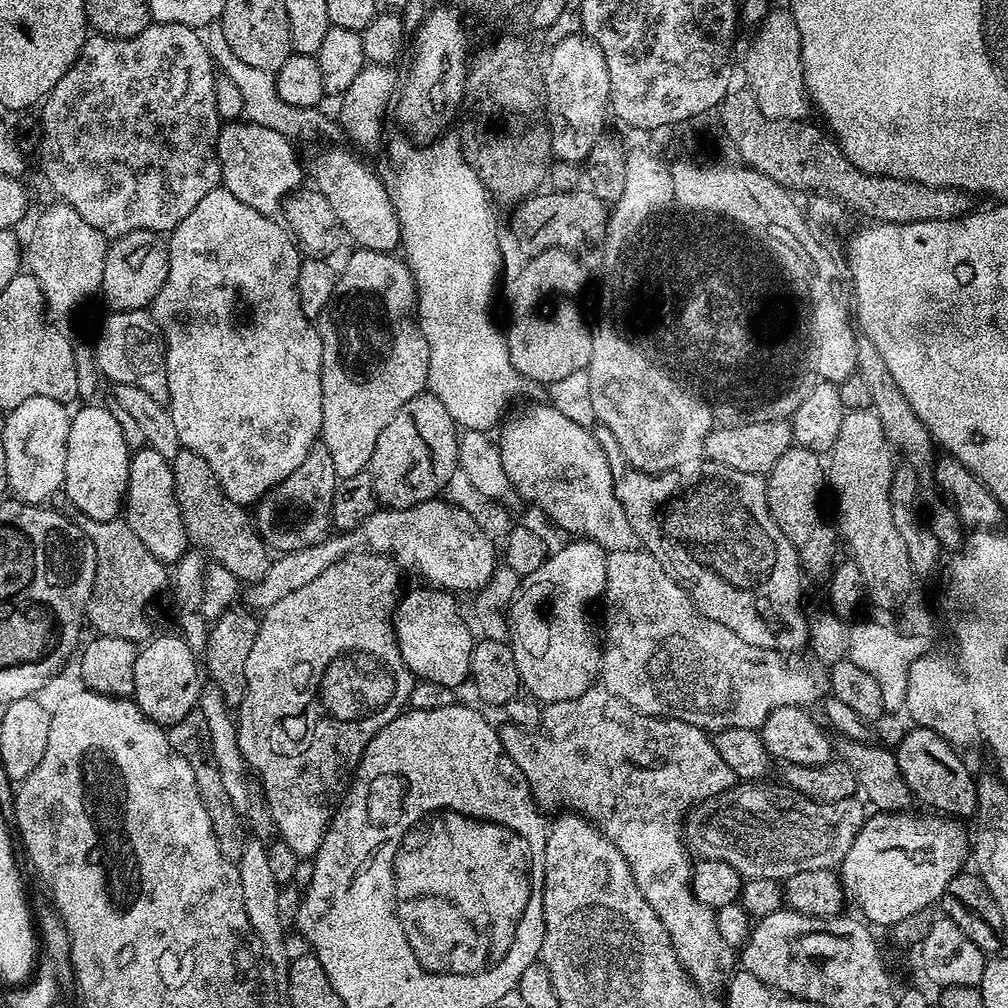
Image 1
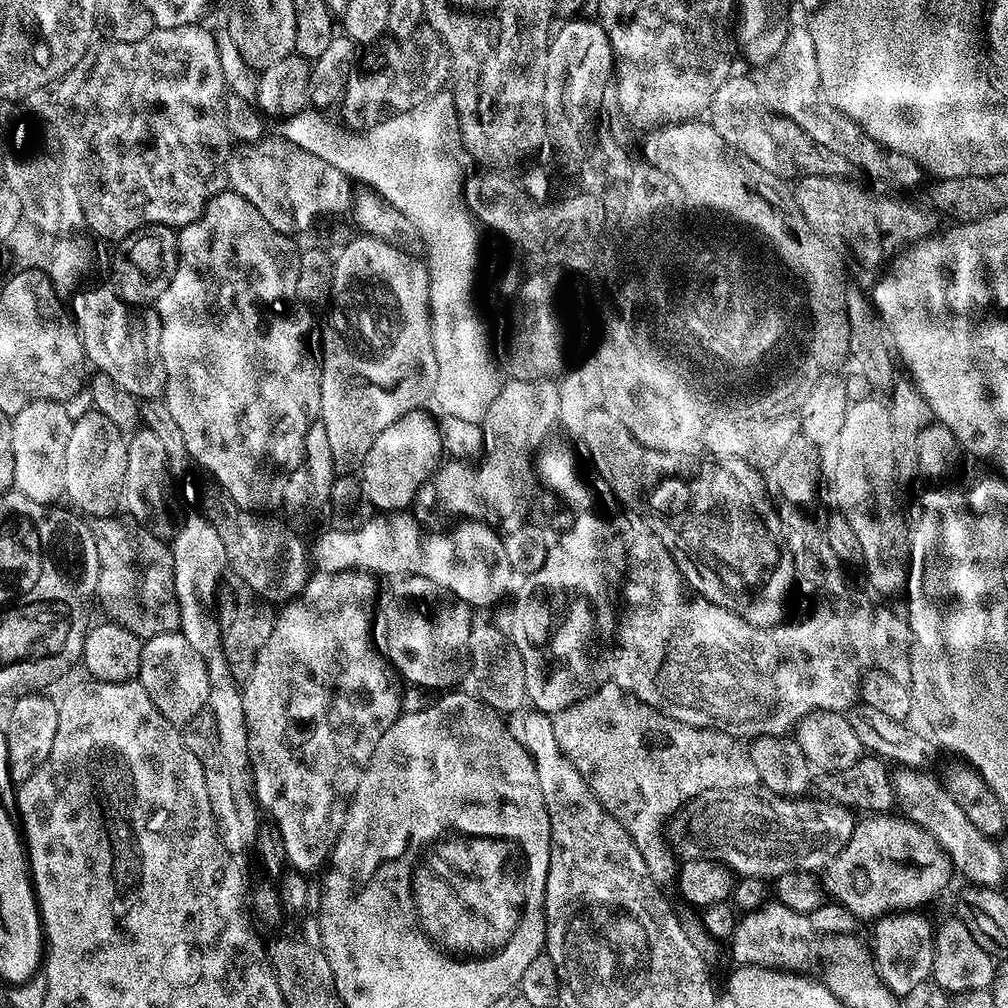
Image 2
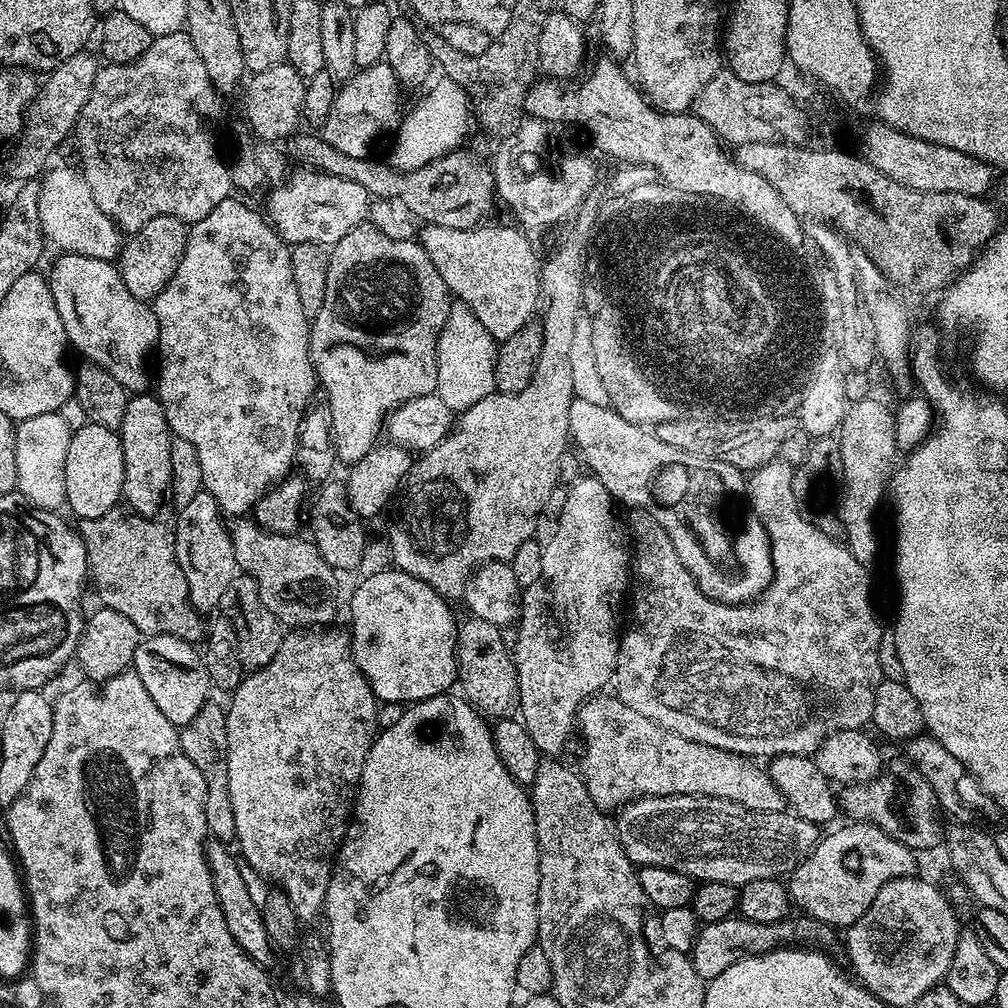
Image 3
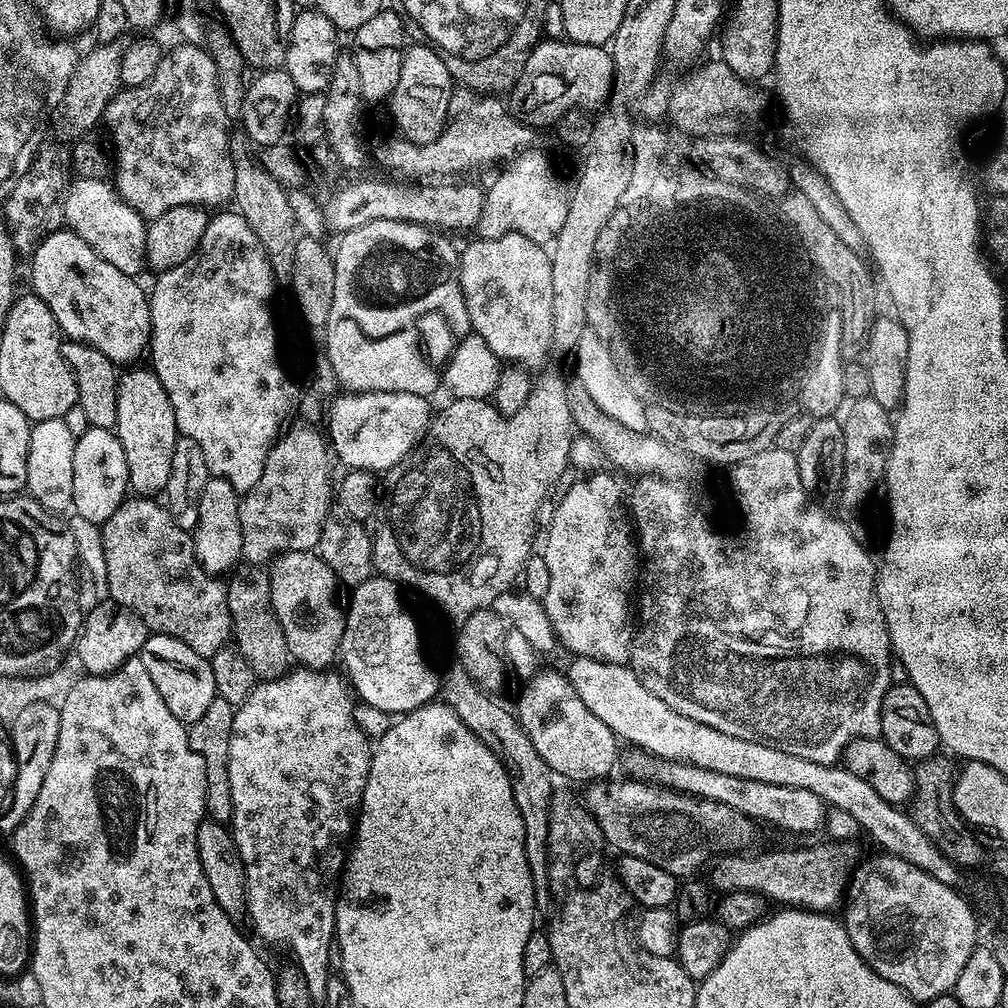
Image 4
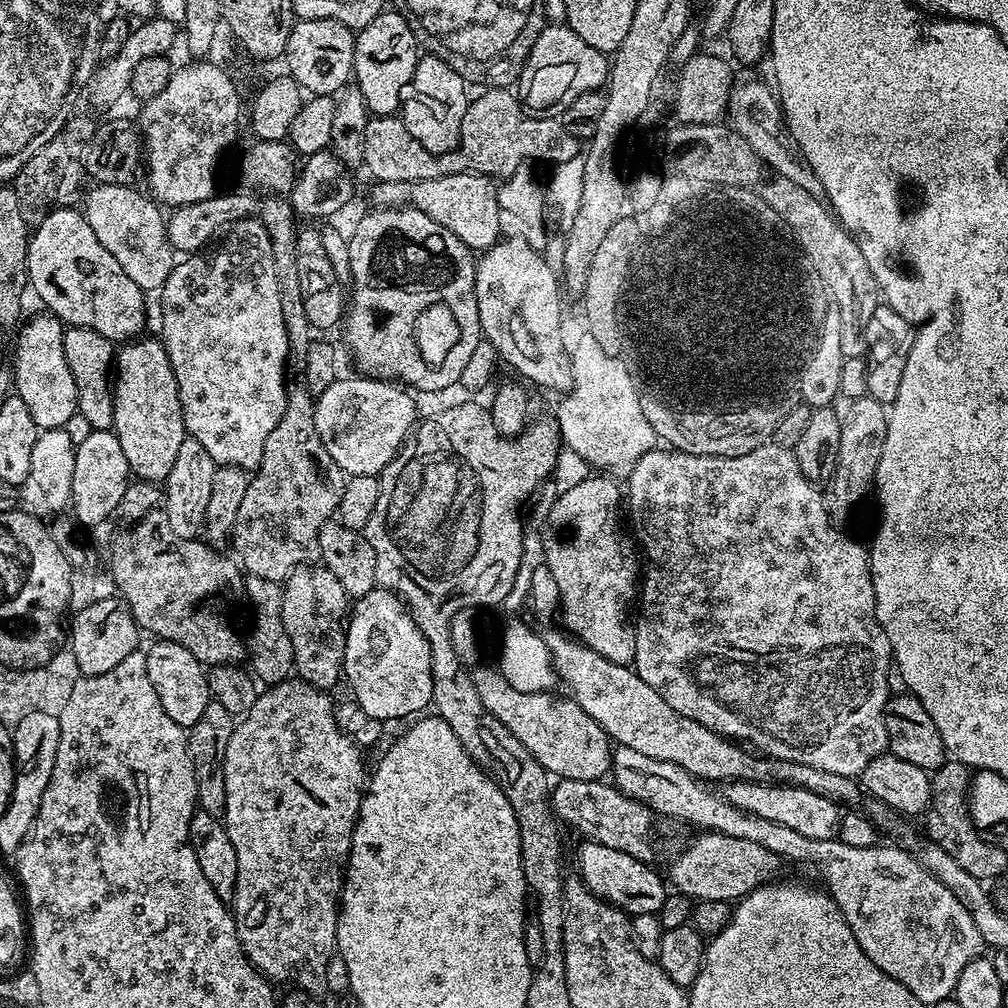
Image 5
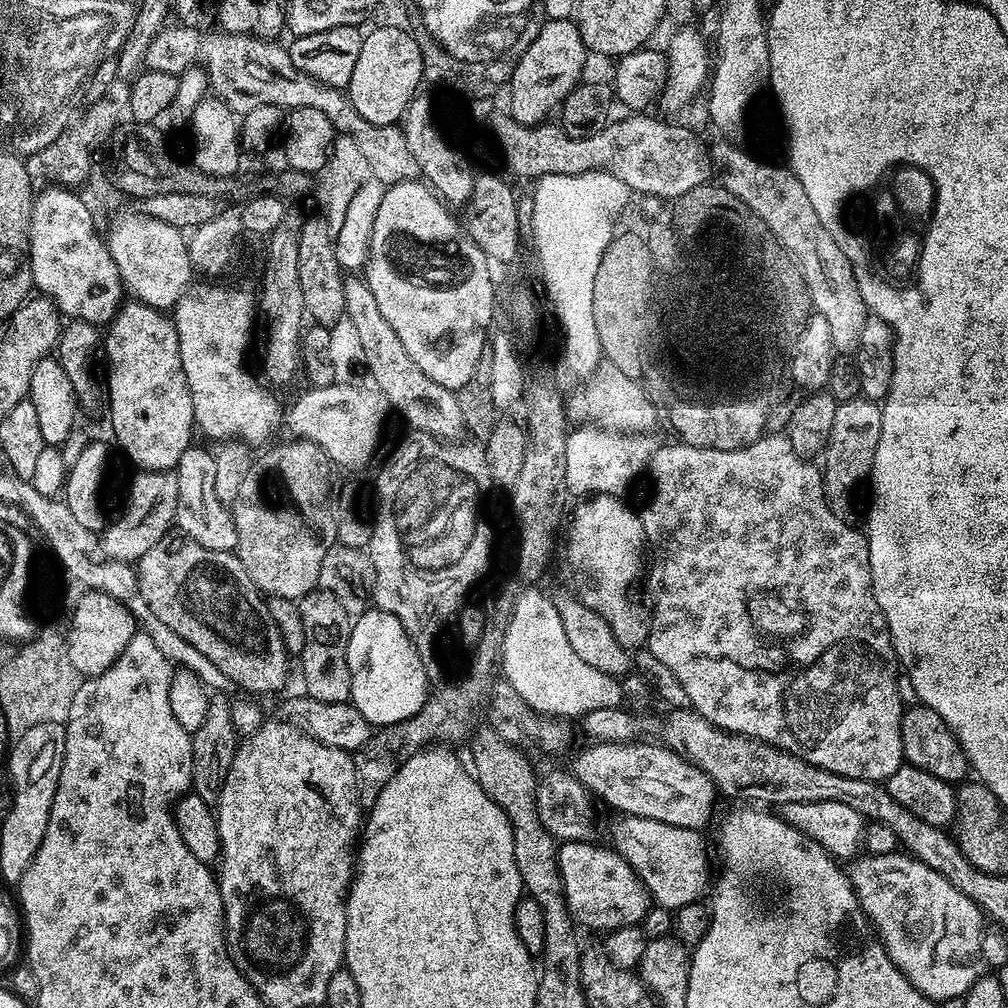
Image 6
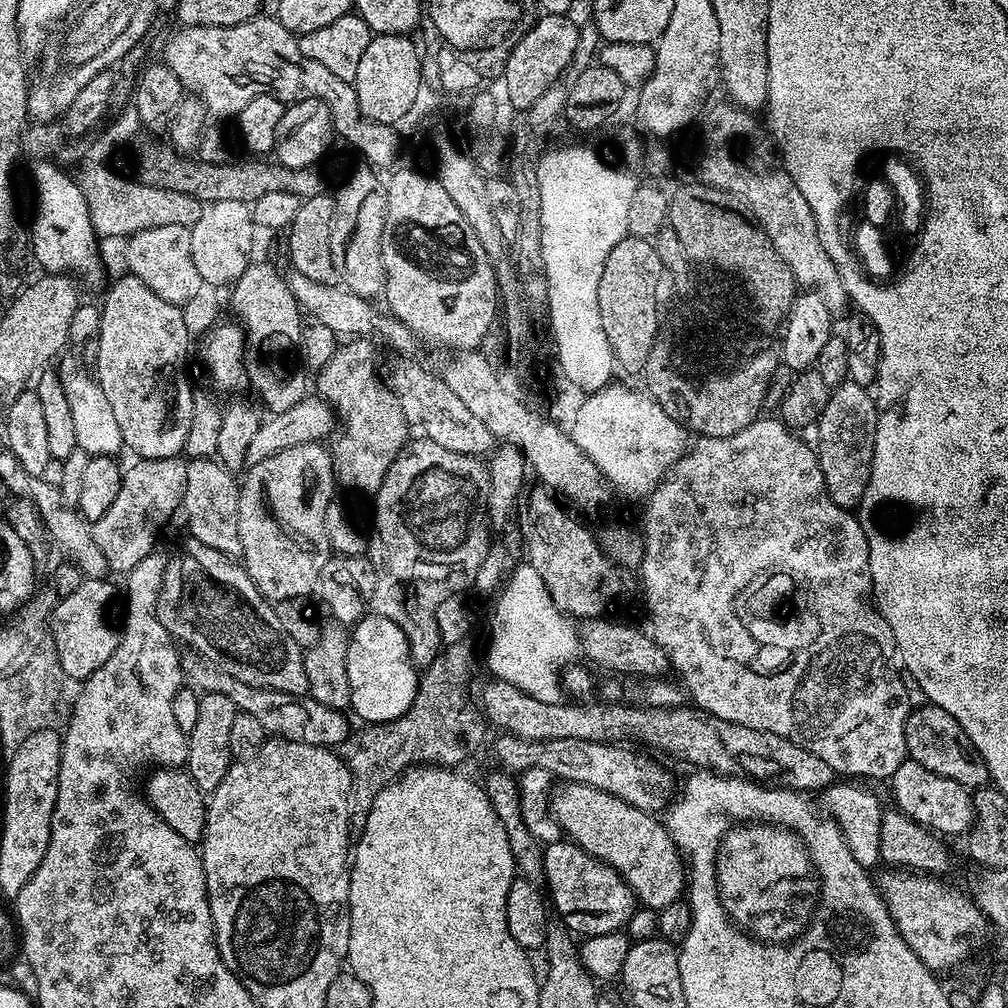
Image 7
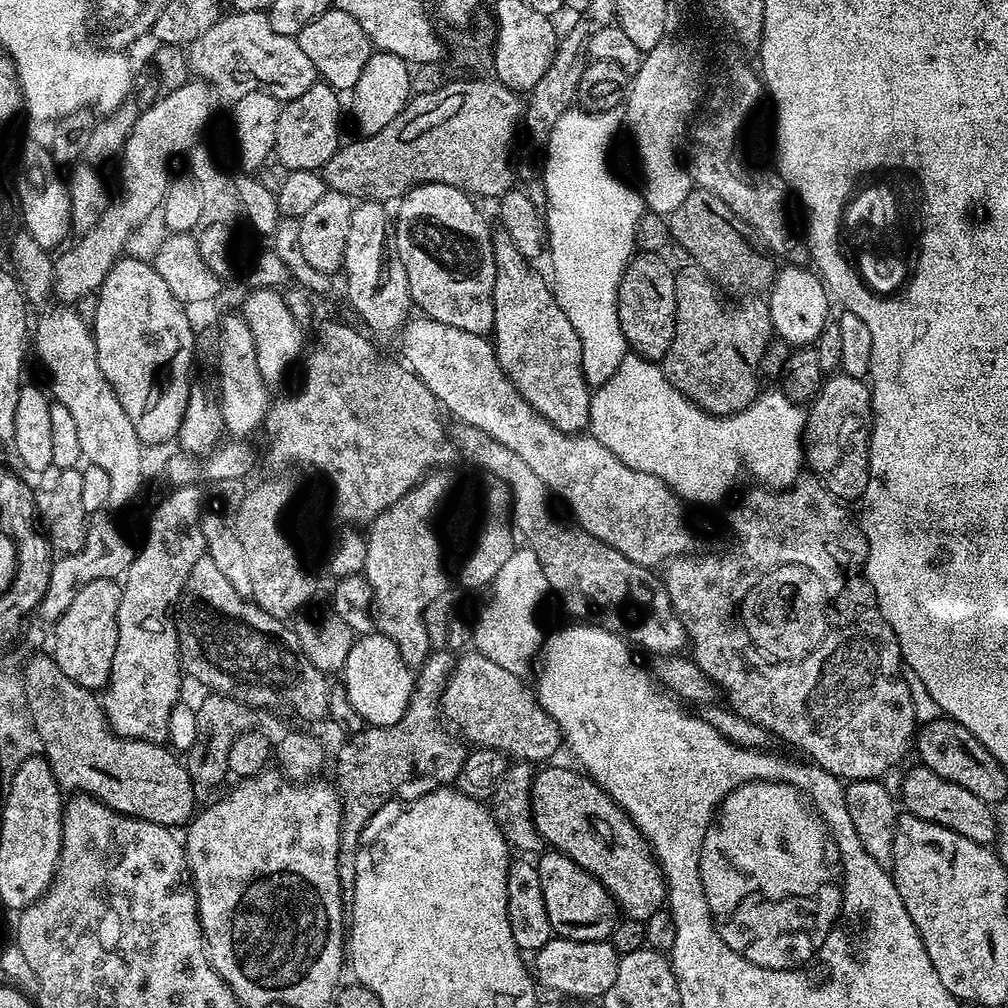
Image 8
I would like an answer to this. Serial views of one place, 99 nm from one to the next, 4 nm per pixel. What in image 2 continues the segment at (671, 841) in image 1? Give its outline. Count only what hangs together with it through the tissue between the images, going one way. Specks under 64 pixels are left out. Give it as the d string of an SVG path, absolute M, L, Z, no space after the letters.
M615 682L601 683L595 692L582 697L582 699L571 704L566 710L555 713L552 716L552 725L554 726L554 738L558 738L558 746L563 750L564 757L579 770L582 778L588 784L588 788L596 795L602 807L630 834L630 838L638 846L638 850L642 854L646 866L652 871L653 876L657 878L663 878L668 871L670 871L669 873L673 871L672 860L674 861L674 856L662 837L662 827L679 808L691 802L695 796L701 796L703 792L725 792L726 790L734 790L735 788L752 790L760 784L758 766L754 766L751 751L737 737L727 736L721 732L714 732L703 728L691 728L688 724L679 724L676 720L663 716L663 714L658 710L654 710L650 705L642 704L639 700L629 696Z

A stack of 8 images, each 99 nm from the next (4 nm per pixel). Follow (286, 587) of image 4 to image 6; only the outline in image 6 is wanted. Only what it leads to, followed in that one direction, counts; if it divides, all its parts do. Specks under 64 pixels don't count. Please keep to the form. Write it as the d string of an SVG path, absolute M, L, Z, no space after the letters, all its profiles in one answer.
M317 590L306 594L298 601L302 630L304 631L304 645L298 653L300 672L304 675L306 696L318 702L346 703L351 701L350 670L346 662L346 650L352 633L353 617L334 598L334 594Z

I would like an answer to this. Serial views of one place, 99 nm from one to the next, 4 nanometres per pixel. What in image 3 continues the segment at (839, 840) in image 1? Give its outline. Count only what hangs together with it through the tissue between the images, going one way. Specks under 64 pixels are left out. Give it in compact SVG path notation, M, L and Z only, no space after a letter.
M644 796L623 805L618 815L614 831L633 864L678 870L696 882L713 880L739 886L755 880L787 877L811 854L822 835L817 825L798 818L791 811L762 814L717 796Z

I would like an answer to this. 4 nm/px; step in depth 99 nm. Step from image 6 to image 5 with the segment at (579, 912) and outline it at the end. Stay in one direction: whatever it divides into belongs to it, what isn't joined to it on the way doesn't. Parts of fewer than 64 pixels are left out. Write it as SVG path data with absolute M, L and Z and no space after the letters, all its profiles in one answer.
M595 842L581 843L576 852L576 868L579 879L584 881L585 888L602 900L607 900L616 908L622 908L629 917L638 914L658 914L662 910L662 902L670 894L666 880L660 876L653 865L642 862L630 854L622 854L622 850L610 850L610 846L602 846Z

